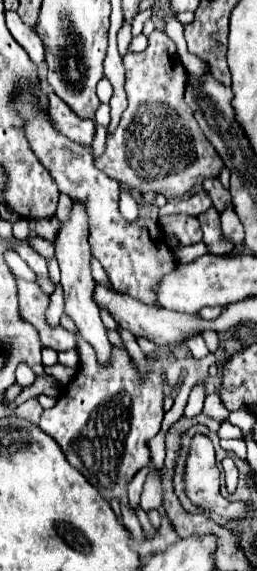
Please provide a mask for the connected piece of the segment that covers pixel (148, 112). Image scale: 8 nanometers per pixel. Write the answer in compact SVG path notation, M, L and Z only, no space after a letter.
M155 29L149 37L149 47L143 53L127 53L123 57L123 67L125 67L125 91L127 91L129 107L121 115L119 127L107 137L105 153L95 159L95 167L107 173L109 177L117 179L121 185L129 187L131 191L137 193L161 191L165 197L171 195L181 197L189 193L193 187L201 185L205 179L219 177L225 163L211 145L211 141L207 141L207 137L199 129L189 105L183 99L187 85L187 71L181 65L175 43L163 31Z

